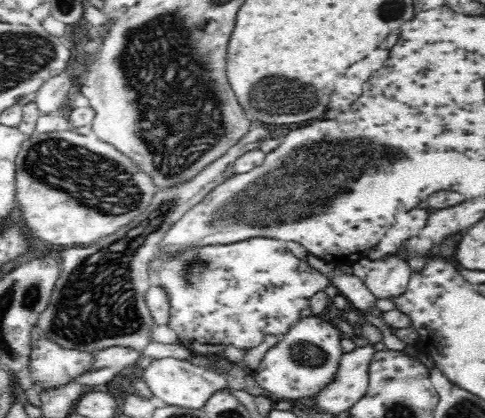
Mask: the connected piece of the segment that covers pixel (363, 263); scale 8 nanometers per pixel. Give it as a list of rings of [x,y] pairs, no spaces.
[[[388,254],[382,259],[371,261],[362,258],[352,266],[358,276],[378,300],[394,300],[406,292],[412,269],[407,262]]]

